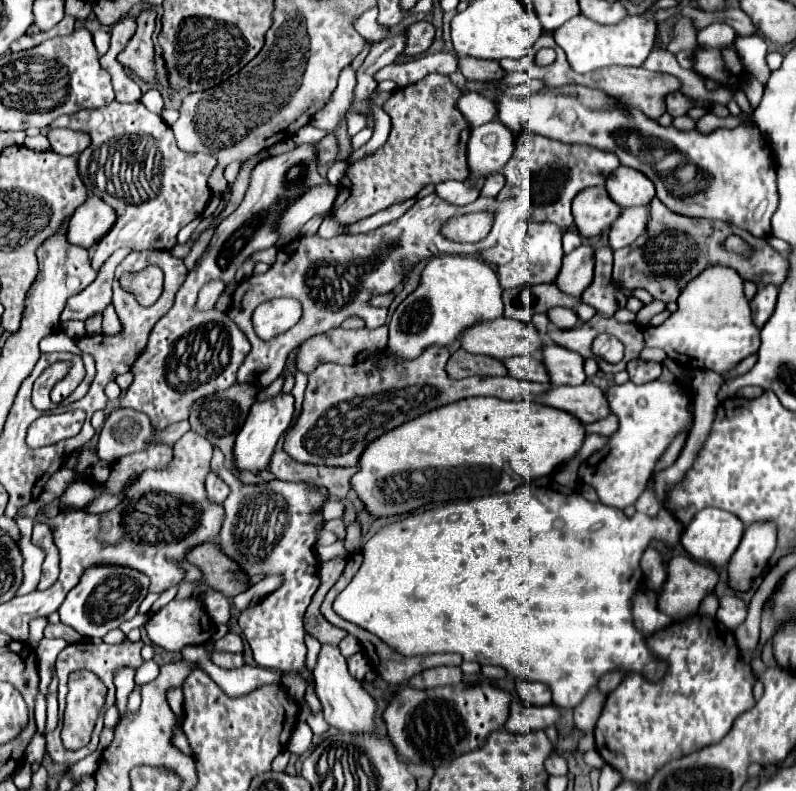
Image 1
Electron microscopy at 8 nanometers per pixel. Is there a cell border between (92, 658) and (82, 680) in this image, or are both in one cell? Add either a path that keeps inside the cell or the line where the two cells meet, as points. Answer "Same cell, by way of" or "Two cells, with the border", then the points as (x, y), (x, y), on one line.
Two cells, with the border (66, 700), (67, 683), (70, 681), (71, 675), (78, 670), (89, 670), (96, 674), (96, 676), (99, 676), (107, 688), (105, 704), (102, 709)

